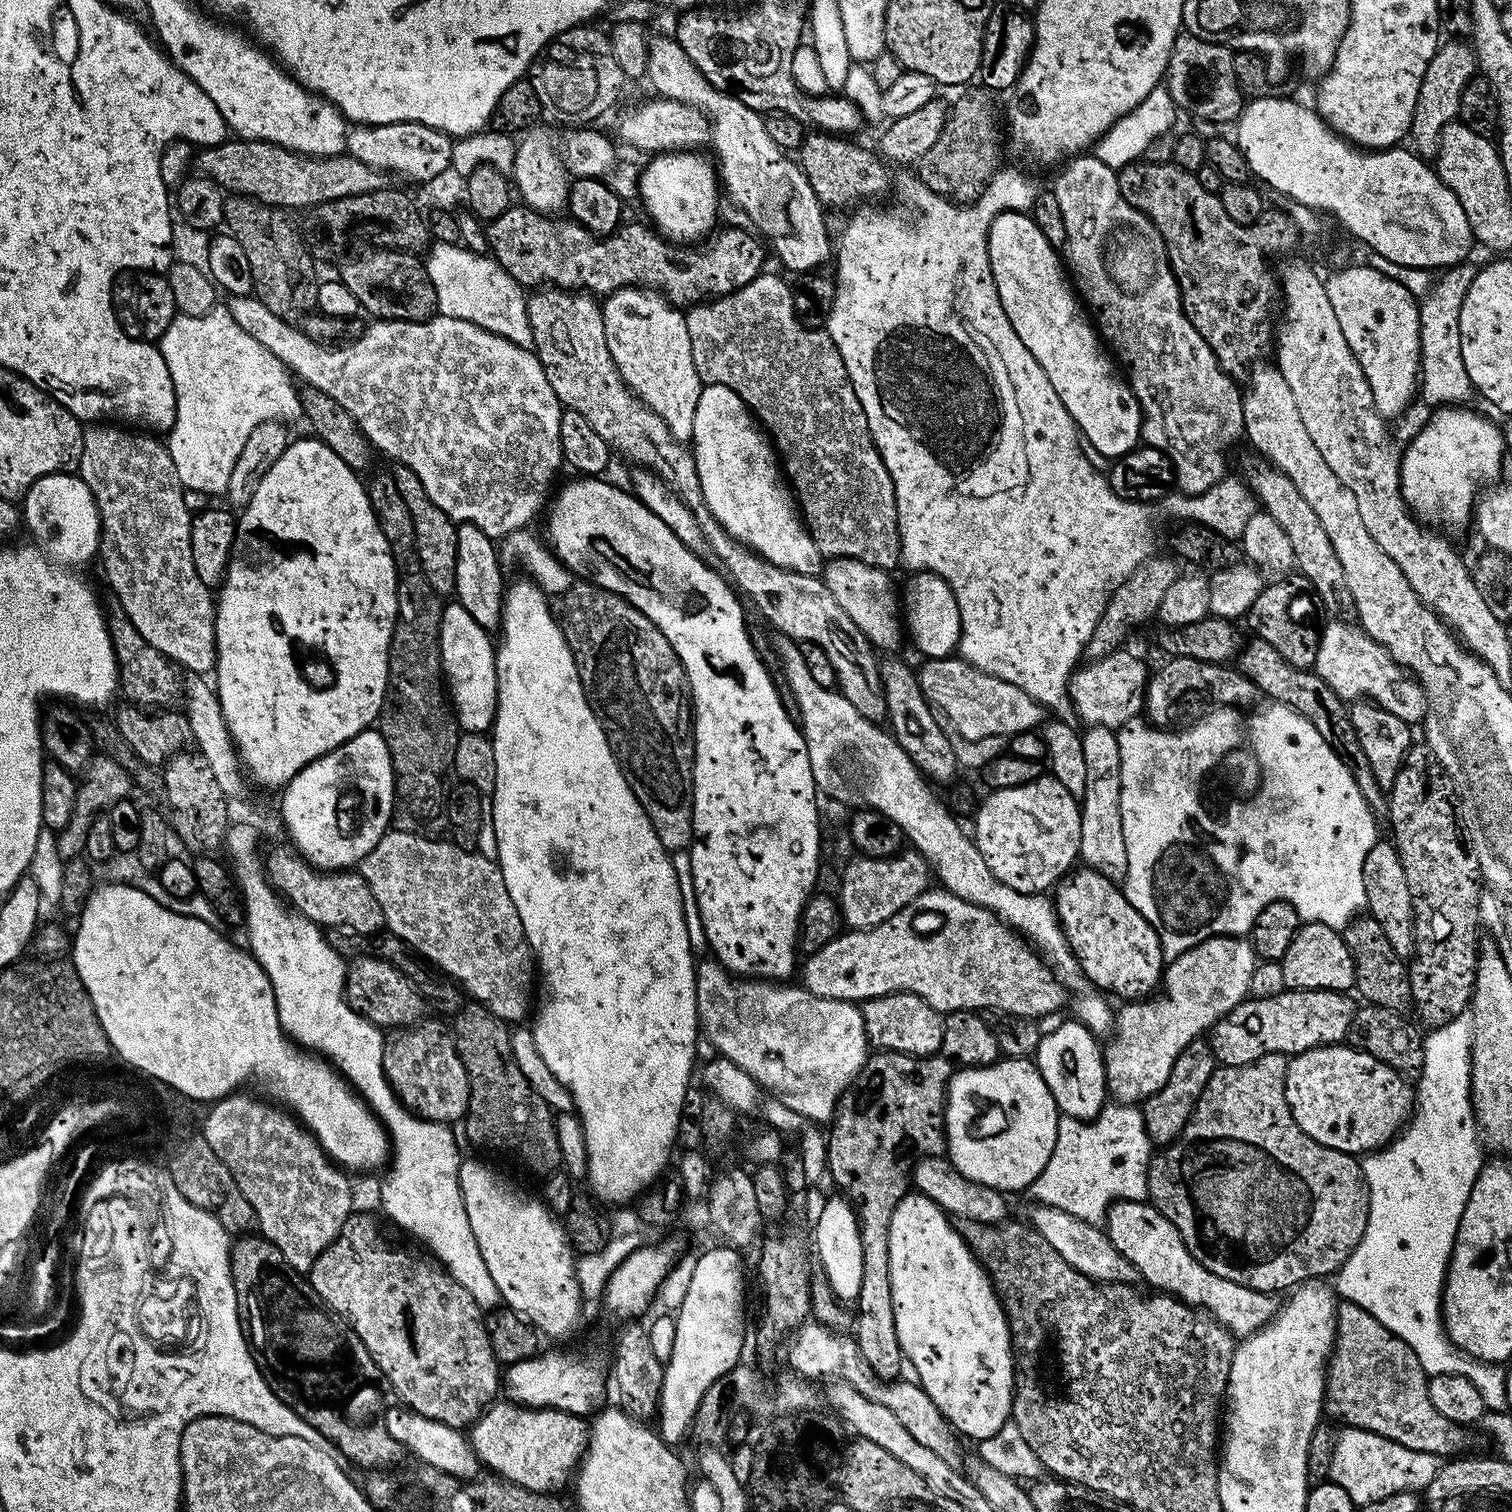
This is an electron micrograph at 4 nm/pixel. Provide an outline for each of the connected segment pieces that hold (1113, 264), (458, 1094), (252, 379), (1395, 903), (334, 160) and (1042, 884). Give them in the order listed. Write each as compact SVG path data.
M1077 154L1071 157L1060 170L1061 172L1056 176L1054 191L1058 198L1058 206L1062 206L1062 219L1066 222L1066 238L1068 239L1066 264L1070 269L1071 283L1074 285L1079 299L1086 305L1097 333L1110 349L1111 355L1118 361L1119 367L1126 373L1128 383L1132 385L1132 393L1135 394L1136 401L1140 403L1142 417L1140 435L1143 443L1150 448L1161 448L1168 455L1172 468L1176 472L1175 487L1183 495L1200 496L1202 493L1208 492L1210 486L1214 486L1229 475L1228 451L1239 440L1245 439L1244 402L1241 389L1239 387L1236 389L1237 381L1222 370L1222 366L1218 362L1218 358L1214 358L1214 350L1208 345L1206 338L1202 338L1202 334L1198 334L1198 330L1194 330L1190 318L1184 312L1184 304L1180 300L1180 284L1176 281L1172 266L1168 262L1168 245L1164 242L1164 233L1157 230L1154 222L1150 222L1150 218L1146 218L1146 214L1142 214L1137 208L1130 206L1130 202L1126 202L1126 198L1122 198L1122 190L1118 190L1117 169L1106 166L1094 154Z
M425 1018L418 1024L397 1031L396 1036L384 1045L384 1077L396 1091L409 1112L432 1120L435 1124L449 1126L463 1121L468 1110L468 1075L462 1058L456 1053L455 1039L447 1027L436 1020Z
M224 306L212 308L201 316L177 315L176 320L170 322L166 334L160 337L158 347L166 366L170 370L170 378L174 382L174 390L176 391L176 421L172 431L167 433L166 443L170 458L174 458L174 466L178 470L178 478L184 483L185 489L189 493L201 492L204 496L223 497L230 486L230 470L234 470L234 462L238 462L238 454L242 454L242 445L246 443L246 438L250 438L250 433L254 431L254 426L258 426L267 420L289 422L288 420L297 419L299 421L301 419L302 405L297 385L292 385L290 380L292 378L289 371L284 367L283 362L278 358L274 358L274 354L270 354L270 350L266 350L266 346L262 346L262 342L250 338L250 334L246 334L246 330L242 330L242 326L238 326L234 322L234 318L228 313L227 307Z
M1377 842L1370 850L1370 854L1366 854L1366 862L1362 866L1362 882L1366 886L1367 911L1378 922L1378 926L1382 926L1382 934L1386 934L1390 946L1394 946L1394 954L1405 958L1411 957L1416 951L1416 915L1412 909L1414 897L1410 894L1410 886L1406 886L1406 870L1402 870L1402 862L1396 852L1395 843Z
M229 138L215 148L200 148L194 156L194 168L199 175L219 184L225 193L259 200L281 210L311 210L322 202L370 194L390 184L389 173L368 166L366 162L358 162L353 156L304 156L265 140Z
M1042 774L1034 782L1030 782L1026 786L1014 786L1010 790L998 790L997 792L989 791L987 795L988 797L985 800L983 797L979 801L974 813L974 821L976 820L976 836L974 832L974 842L978 846L982 858L986 858L986 866L990 866L990 874L994 874L994 878L998 878L998 882L1006 882L1006 886L1010 886L1010 890L1018 890L1027 896L1047 893L1049 891L1047 889L1048 887L1051 889L1053 886L1059 885L1060 881L1069 875L1070 869L1077 863L1080 855L1082 826L1080 825L1081 805L1078 803L1078 800L1072 797L1069 790L1066 790L1065 786L1062 786L1062 783L1058 782L1051 774Z

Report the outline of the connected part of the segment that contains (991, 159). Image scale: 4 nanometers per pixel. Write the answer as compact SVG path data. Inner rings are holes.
M979 91L968 92L951 101L948 121L942 126L942 134L938 134L938 142L934 142L918 161L921 182L953 204L973 204L1002 167L1000 124L996 121L993 97L987 91Z

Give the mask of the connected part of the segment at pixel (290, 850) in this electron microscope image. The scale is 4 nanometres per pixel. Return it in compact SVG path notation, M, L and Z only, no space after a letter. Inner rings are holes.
M287 847L274 849L268 860L266 856L266 875L272 887L297 912L324 930L334 926L354 926L354 930L371 937L372 932L385 927L382 906L378 906L370 886L361 878L359 871L314 868L295 847Z

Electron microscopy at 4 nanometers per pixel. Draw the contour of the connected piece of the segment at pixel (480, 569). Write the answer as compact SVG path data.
M460 524L458 532L458 557L455 558L455 599L473 615L483 629L494 632L503 620L503 595L506 579L502 576L499 549L490 537L473 524Z

